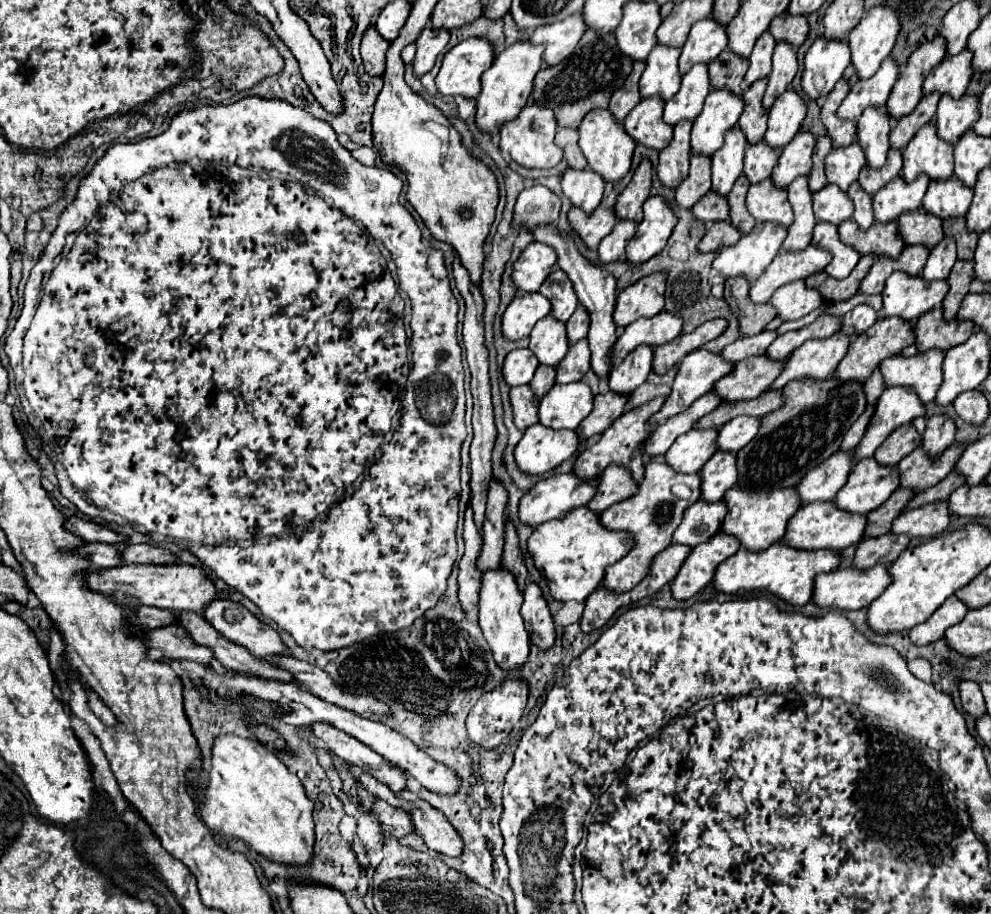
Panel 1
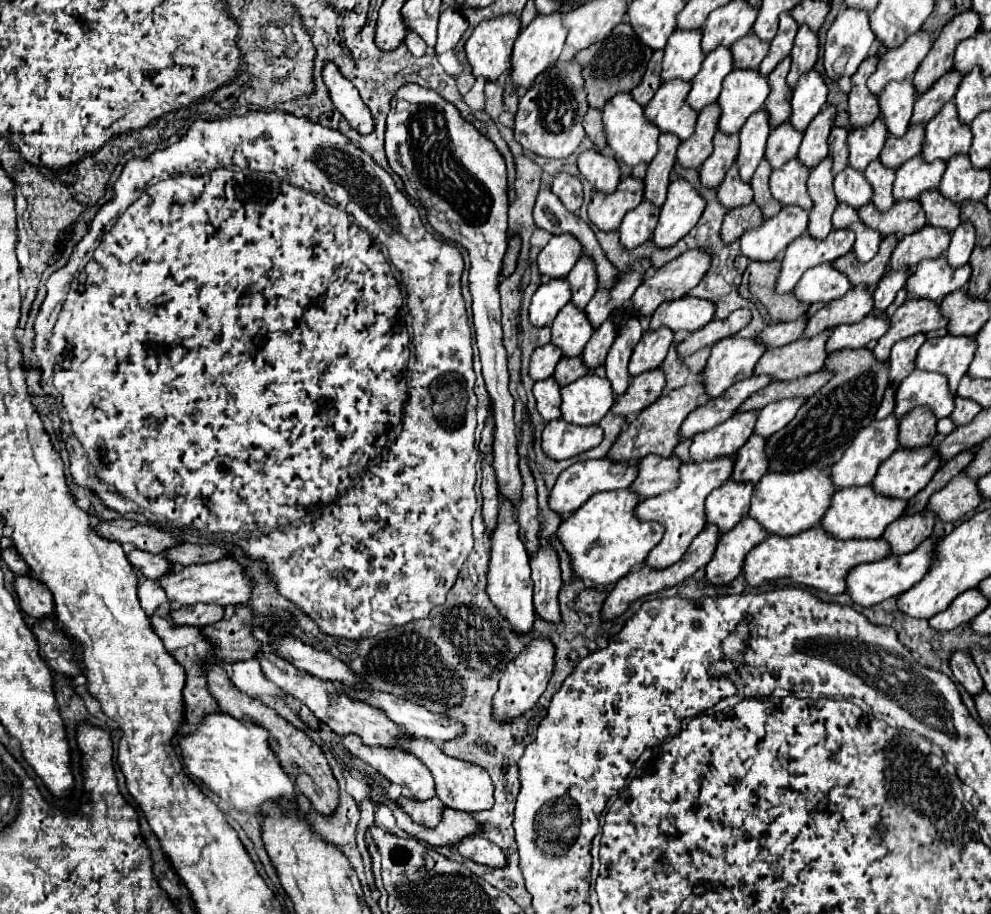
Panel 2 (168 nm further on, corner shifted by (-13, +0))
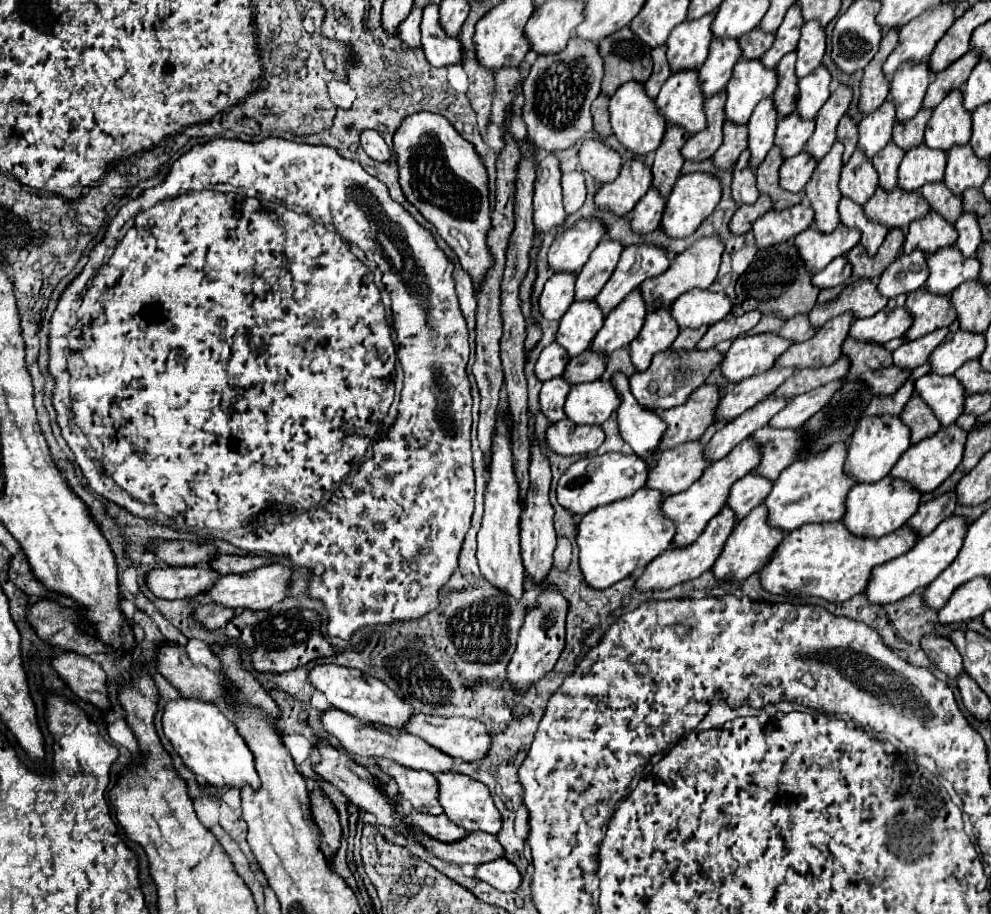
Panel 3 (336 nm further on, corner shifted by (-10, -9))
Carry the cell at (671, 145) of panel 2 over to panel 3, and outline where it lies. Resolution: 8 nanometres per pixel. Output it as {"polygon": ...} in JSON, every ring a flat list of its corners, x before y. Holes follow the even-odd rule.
{"polygon":[[678,124,668,126,660,146,656,148,656,160,652,166,652,174,654,174,654,182,652,186,658,188,664,196,668,196,680,176,682,164,684,164,684,156,680,154,680,148,686,142,686,132,682,132,682,128,678,128]]}

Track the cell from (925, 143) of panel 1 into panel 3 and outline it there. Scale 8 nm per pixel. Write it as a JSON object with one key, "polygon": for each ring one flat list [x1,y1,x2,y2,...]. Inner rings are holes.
{"polygon":[[954,90,934,108,924,142,930,148,950,150,954,144,968,144,970,134,972,114,962,108,962,90]]}

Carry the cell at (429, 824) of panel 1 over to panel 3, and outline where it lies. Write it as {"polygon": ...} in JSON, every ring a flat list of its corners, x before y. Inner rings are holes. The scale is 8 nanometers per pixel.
{"polygon":[[506,858,478,866,476,878,488,882,500,892,514,892,514,888,518,888,518,884,522,882,518,868,514,868,514,864,510,864]]}

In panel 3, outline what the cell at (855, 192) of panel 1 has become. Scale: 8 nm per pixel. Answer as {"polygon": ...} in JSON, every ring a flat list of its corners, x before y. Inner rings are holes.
{"polygon":[[890,142,886,148,882,148,882,152,878,152,872,158,874,168,878,170,882,188,890,190,890,188,896,186,896,182,898,182,898,166,900,166,902,158,904,158,904,152,894,142]]}

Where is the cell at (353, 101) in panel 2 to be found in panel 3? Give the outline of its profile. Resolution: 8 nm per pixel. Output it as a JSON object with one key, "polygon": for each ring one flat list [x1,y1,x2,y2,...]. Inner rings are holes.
{"polygon":[[374,130,362,132,360,142,362,142,362,148,366,150,366,154,372,156,374,160,378,160,378,162,388,162,390,160,390,156,392,156,390,148,386,146,386,142,382,140,382,136,378,132,374,132]]}

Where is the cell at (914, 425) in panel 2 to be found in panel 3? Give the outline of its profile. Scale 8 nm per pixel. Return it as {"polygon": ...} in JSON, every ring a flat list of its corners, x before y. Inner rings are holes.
{"polygon":[[916,392,908,400,906,408,902,410,900,420,912,430,912,442,920,442,920,440,932,436,934,432,938,432,938,428,940,428,940,422,934,416,932,408,926,406,924,400]]}

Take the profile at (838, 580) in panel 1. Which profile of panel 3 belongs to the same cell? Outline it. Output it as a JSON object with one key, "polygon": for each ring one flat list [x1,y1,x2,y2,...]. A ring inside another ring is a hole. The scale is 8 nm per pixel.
{"polygon":[[950,516,934,532,930,532,926,538,922,536,912,550,908,550,906,554,890,560,886,564,876,566,872,570,872,578,866,588,868,600,874,604,890,604,890,602,898,602,898,600,910,596,912,592,916,592,920,588,926,588,958,556,962,542,964,542,964,536,966,536,966,530,968,530,968,520,964,516]]}

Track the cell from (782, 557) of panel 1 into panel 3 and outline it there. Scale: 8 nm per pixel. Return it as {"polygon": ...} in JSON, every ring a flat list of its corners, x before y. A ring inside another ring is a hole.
{"polygon":[[842,520,830,524,806,524,786,534,770,564,760,572,762,588,770,594,818,596,828,602,846,602,862,594,868,586,872,568,908,552,918,542,918,532,902,526,880,538,862,538,850,534]]}

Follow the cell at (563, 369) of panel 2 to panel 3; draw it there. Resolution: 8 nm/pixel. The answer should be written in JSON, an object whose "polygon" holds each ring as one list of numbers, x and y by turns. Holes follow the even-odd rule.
{"polygon":[[588,348,568,362,564,378,570,380,572,386,582,382,594,382,604,374,604,370,606,370,606,354]]}

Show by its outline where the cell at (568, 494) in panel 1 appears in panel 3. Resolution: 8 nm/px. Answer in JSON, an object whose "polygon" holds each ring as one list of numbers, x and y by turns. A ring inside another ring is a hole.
{"polygon":[[608,452,602,456,588,456,588,458,580,458,578,462,574,462,562,474,562,478,558,480,556,496,558,496,558,502,566,510,570,510,572,514,584,516,592,508,598,508,598,506,632,496,638,488,642,488,646,484,646,476,648,476,648,466,636,454]]}

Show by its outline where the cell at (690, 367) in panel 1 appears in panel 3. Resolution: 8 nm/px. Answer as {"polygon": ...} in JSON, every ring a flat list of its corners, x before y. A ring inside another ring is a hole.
{"polygon":[[776,332,746,334,732,342,722,366,730,382,740,382,748,376,762,374,792,346,792,340,782,340]]}

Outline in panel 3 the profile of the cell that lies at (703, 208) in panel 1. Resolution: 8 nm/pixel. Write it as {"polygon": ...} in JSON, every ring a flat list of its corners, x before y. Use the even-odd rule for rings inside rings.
{"polygon":[[746,148,734,166,734,180,732,180,732,196,736,202,742,204,754,204,756,198,760,196,756,188,756,172,748,166,748,162,750,162,750,150]]}

